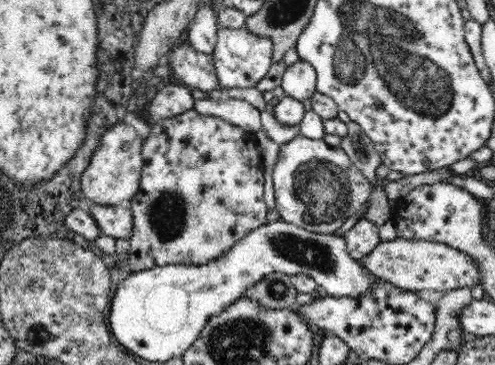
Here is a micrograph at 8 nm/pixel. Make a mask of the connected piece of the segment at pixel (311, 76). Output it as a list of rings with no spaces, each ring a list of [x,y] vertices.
[[[299,60],[291,68],[287,68],[281,88],[285,90],[285,96],[303,104],[303,100],[313,98],[313,94],[317,92],[317,74],[309,66],[309,62]]]

